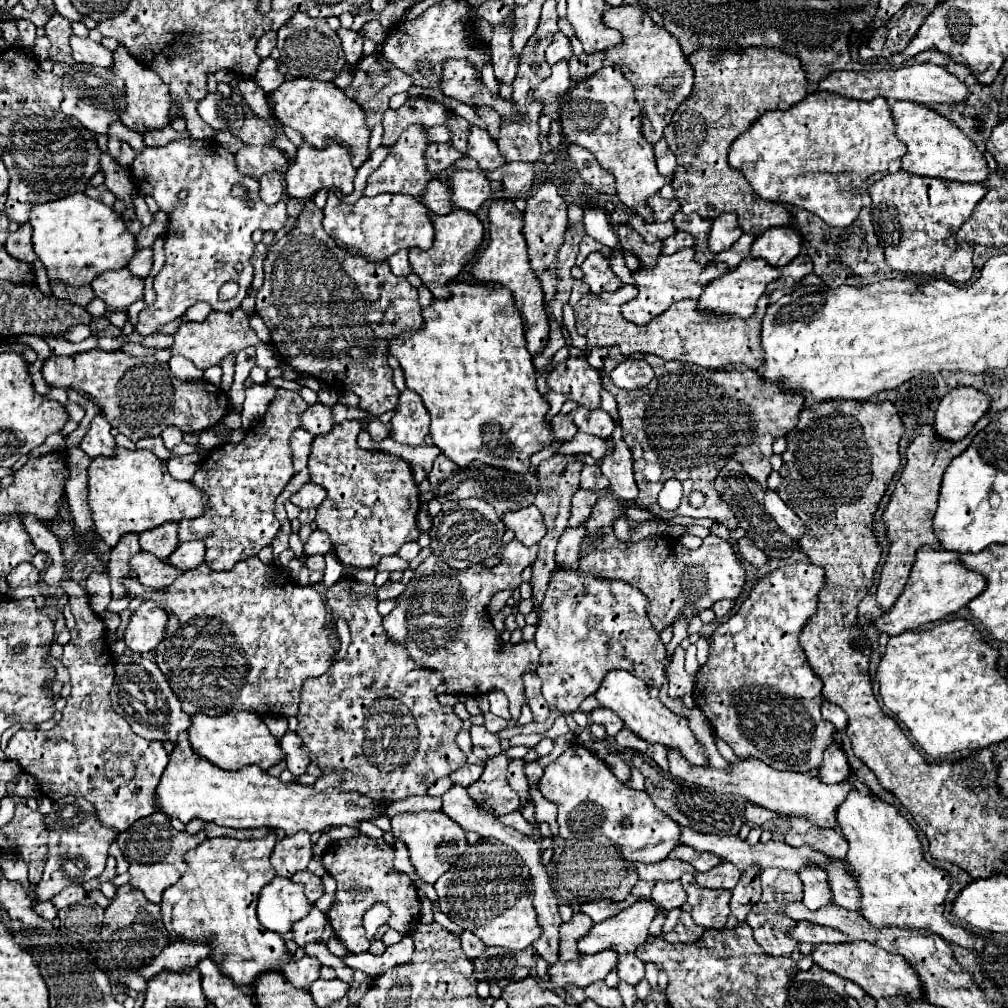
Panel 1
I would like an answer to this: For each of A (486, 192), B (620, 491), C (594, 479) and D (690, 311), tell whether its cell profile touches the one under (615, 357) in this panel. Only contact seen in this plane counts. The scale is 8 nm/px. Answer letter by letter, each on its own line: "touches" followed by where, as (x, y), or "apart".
A: apart
B: touches (632, 462)
C: apart
D: touches (695, 364)

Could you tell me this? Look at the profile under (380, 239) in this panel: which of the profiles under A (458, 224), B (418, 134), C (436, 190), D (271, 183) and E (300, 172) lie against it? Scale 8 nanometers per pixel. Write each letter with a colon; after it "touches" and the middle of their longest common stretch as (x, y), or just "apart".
A: touches (433, 236)
B: touches (390, 192)
C: touches (423, 203)
D: apart
E: touches (335, 191)

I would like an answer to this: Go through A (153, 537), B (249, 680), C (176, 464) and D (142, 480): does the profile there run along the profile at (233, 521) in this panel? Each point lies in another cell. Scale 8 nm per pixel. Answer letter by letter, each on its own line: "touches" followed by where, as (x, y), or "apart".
A: touches (177, 531)
B: touches (230, 568)
C: touches (198, 468)
D: touches (206, 502)

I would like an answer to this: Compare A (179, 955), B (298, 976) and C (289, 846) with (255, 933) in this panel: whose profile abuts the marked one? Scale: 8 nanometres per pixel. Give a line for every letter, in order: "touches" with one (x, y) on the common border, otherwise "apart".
A: touches (194, 942)
B: touches (286, 965)
C: touches (271, 861)

